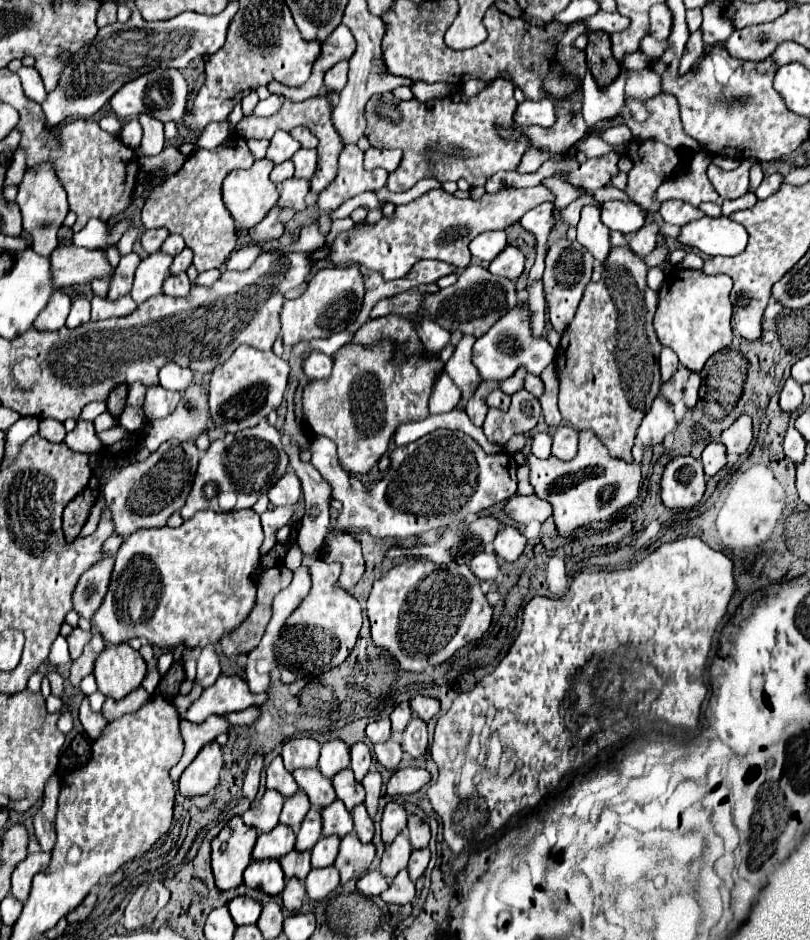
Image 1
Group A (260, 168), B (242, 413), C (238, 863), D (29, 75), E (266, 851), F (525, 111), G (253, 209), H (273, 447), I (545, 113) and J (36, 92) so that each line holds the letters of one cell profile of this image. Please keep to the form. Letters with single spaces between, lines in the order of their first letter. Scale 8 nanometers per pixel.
A G
B
C
D J
E
F I
H

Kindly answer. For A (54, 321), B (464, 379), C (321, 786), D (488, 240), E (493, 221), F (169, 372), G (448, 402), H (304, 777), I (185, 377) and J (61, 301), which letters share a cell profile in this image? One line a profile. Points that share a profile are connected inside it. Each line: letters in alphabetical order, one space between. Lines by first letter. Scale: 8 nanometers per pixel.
A J
B
C H
D
E
F I
G

